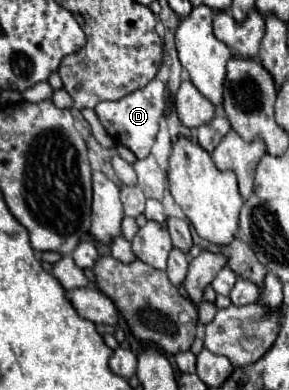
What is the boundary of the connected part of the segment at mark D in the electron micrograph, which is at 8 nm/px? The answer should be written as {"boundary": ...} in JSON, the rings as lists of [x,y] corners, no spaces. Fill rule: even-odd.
{"boundary":[[[153,78],[147,86],[123,96],[117,102],[99,102],[95,106],[95,112],[111,138],[115,138],[117,142],[121,140],[121,144],[127,146],[137,158],[145,158],[155,142],[159,130],[159,118],[165,114],[163,94],[165,94],[165,84],[159,78]]]}

